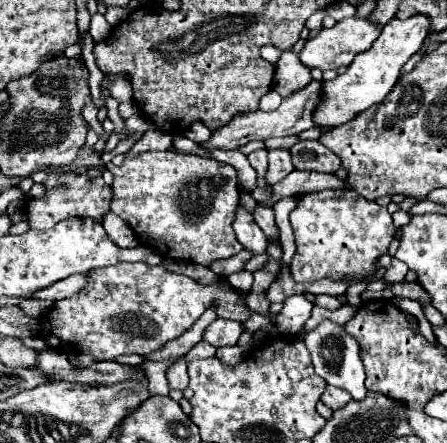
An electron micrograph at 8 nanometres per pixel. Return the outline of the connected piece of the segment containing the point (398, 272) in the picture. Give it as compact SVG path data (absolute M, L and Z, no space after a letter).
M393 258L393 260L391 260L391 266L389 266L389 268L387 268L387 272L385 272L385 282L387 282L387 284L403 282L407 272L409 272L407 264L405 264L405 262L401 262L401 260L397 260L397 258Z

